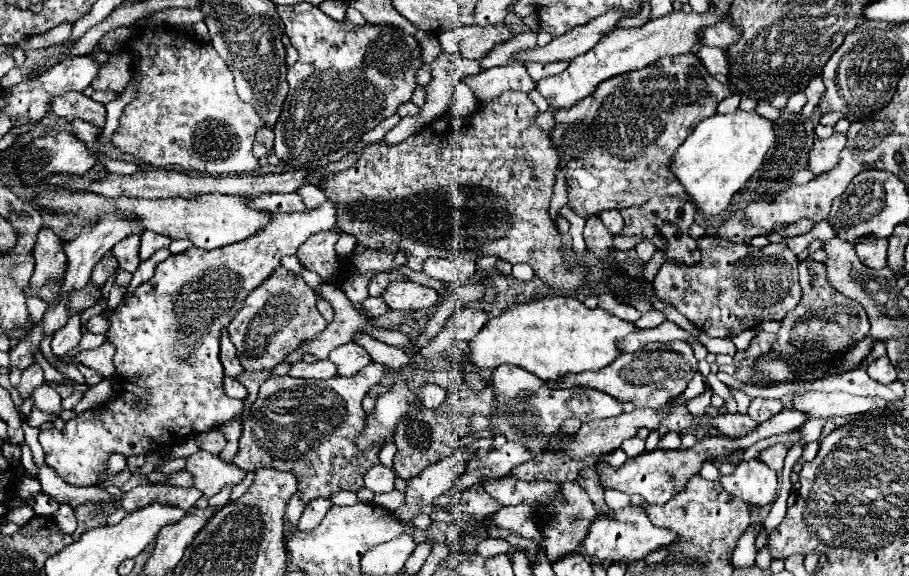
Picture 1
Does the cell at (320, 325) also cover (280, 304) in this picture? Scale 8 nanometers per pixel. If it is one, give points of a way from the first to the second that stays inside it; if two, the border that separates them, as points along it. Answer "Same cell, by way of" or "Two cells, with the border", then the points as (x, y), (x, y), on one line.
Same cell, by way of (310, 327), (293, 300)

